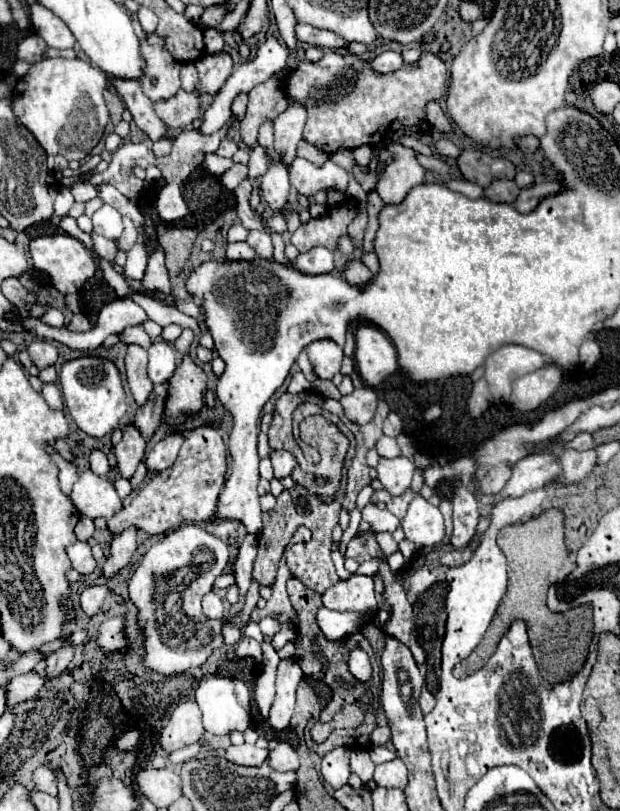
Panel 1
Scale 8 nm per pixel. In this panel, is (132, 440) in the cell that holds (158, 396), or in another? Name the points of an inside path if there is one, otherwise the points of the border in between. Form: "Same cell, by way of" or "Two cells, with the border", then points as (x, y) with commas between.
Two cells, with the border (134, 421), (136, 423), (136, 426), (140, 429), (140, 432), (144, 435), (144, 438), (147, 441)

